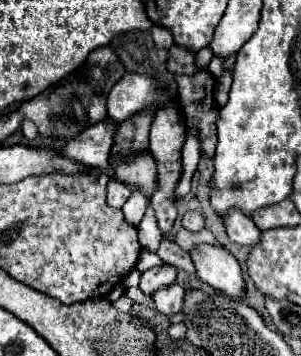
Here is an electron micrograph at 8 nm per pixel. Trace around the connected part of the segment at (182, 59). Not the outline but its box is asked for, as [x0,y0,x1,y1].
[167,45,201,75]

